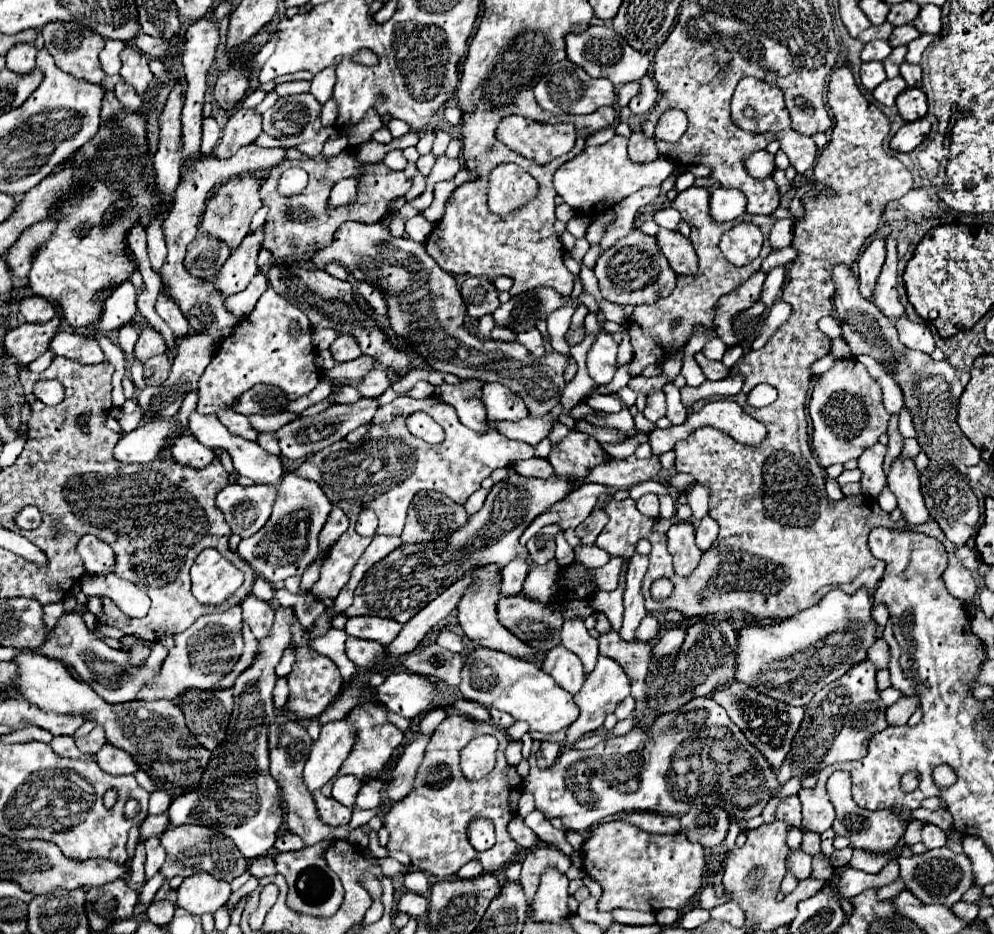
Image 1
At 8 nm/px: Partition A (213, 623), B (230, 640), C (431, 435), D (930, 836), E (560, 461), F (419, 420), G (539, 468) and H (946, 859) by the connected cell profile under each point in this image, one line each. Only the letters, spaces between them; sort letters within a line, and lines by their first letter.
A B
C F
D
E
G
H

